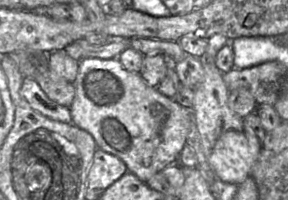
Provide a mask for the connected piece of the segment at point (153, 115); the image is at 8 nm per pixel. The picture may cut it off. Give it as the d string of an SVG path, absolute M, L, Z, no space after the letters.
M84 58L79 61L77 77L73 82L75 97L69 107L72 123L90 133L97 148L122 160L127 171L147 182L165 167L176 164L191 128L192 109L161 94L156 87L145 83L140 73L127 71L117 58Z

